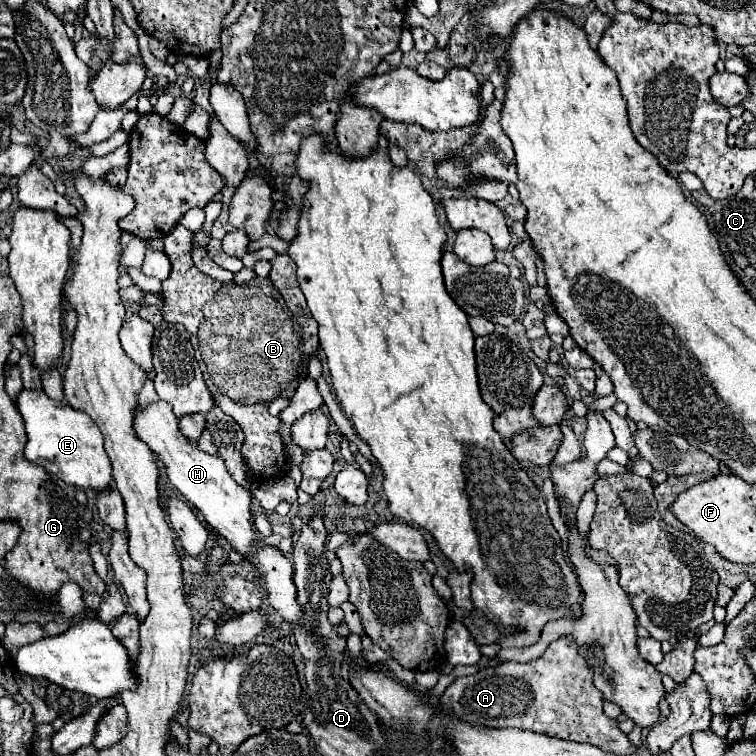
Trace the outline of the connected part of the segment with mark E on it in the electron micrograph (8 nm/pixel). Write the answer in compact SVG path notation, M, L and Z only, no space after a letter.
M23 389L17 399L17 409L25 421L27 429L27 447L25 457L41 465L47 473L59 477L65 483L71 483L81 489L107 491L113 485L113 469L109 457L103 449L103 435L95 427L89 415L73 411L69 403L49 399L43 391Z

